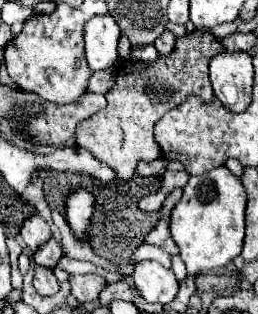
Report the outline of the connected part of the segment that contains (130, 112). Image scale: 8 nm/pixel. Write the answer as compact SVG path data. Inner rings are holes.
M187 33L177 39L175 51L171 55L159 55L157 63L123 63L115 75L113 89L105 95L107 107L77 125L77 145L109 165L117 179L129 181L135 173L137 161L155 161L161 157L161 149L153 137L153 125L163 113L183 103L189 95L201 95L203 101L211 101L213 89L209 81L209 61L221 51L225 49L217 37Z

